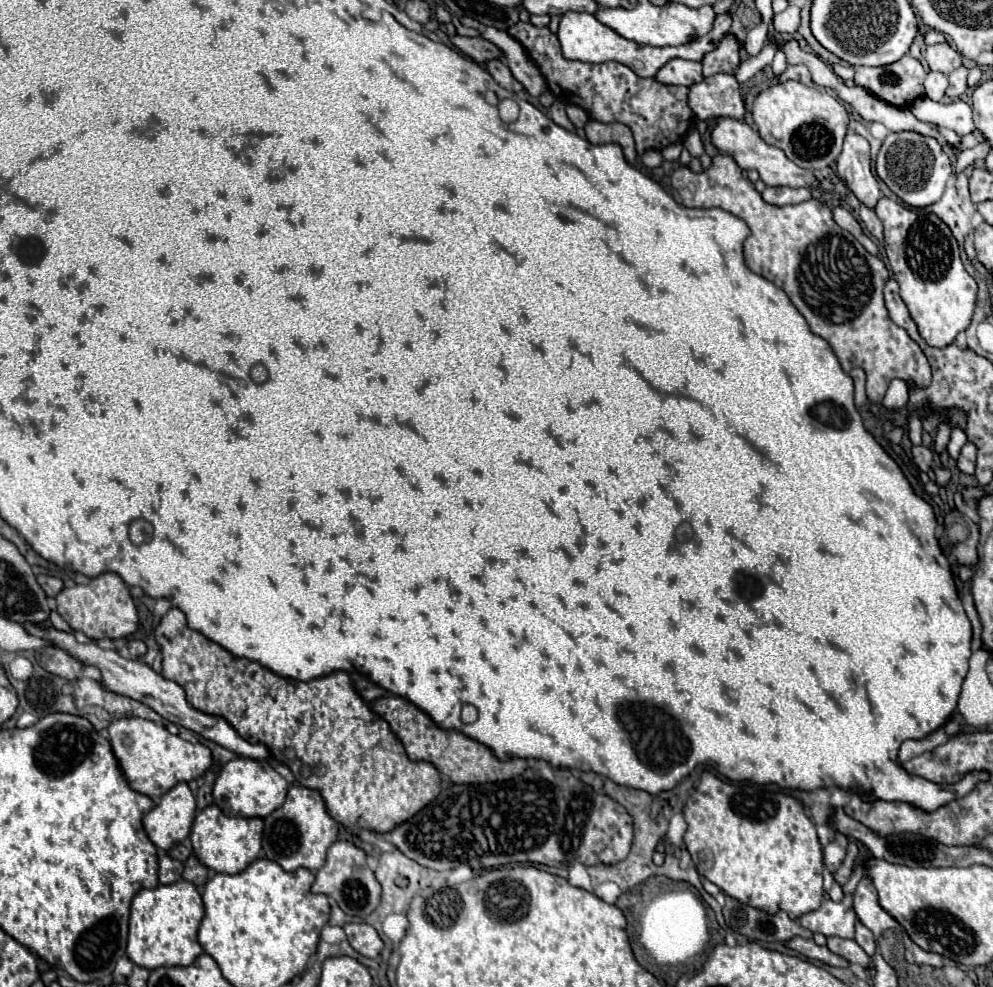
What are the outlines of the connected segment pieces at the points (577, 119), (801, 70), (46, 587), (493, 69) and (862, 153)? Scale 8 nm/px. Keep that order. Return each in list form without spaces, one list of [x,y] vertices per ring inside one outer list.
[[[567,105],[567,115],[569,115],[571,123],[573,123],[577,129],[583,129],[585,123],[589,121],[587,113],[585,113],[581,107],[577,107],[577,105]]]
[[[787,65],[787,71],[779,77],[779,81],[789,81],[789,79],[793,79],[793,81],[799,81],[799,83],[803,83],[803,85],[813,85],[813,79],[811,79],[811,73],[807,71],[807,67],[803,67],[803,65]]]
[[[39,575],[39,577],[37,577],[37,581],[39,581],[39,585],[43,587],[43,591],[45,591],[45,595],[47,595],[49,599],[55,599],[55,597],[57,597],[57,593],[63,589],[63,581],[61,581],[61,579],[57,579],[57,577]]]
[[[491,59],[491,61],[485,63],[485,69],[491,73],[491,77],[493,77],[501,87],[505,87],[505,89],[509,89],[509,91],[515,91],[515,93],[523,89],[523,85],[511,75],[509,67],[507,67],[503,61]]]
[[[847,133],[843,151],[837,157],[837,173],[861,203],[871,209],[877,205],[881,191],[871,173],[870,145],[865,137]]]

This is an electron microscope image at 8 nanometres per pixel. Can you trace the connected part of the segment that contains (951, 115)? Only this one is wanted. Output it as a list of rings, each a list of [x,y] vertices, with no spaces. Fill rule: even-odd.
[[[919,97],[909,109],[919,121],[953,129],[959,135],[967,135],[975,129],[971,119],[971,107],[965,101],[953,101],[945,105],[945,103],[935,103],[927,97]]]

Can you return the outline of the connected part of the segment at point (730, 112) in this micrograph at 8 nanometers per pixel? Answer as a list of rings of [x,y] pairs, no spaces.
[[[717,73],[713,77],[705,77],[701,83],[691,85],[689,103],[695,115],[703,121],[709,117],[743,119],[745,115],[739,83],[727,73]]]

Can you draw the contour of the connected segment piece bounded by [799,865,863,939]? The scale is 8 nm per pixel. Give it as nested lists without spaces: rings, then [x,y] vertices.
[[[855,865],[851,879],[843,885],[843,899],[839,903],[825,899],[817,911],[805,913],[799,919],[799,923],[813,933],[823,933],[825,937],[853,939],[855,921],[857,921],[857,915],[853,911],[853,893],[861,877],[863,877],[863,869],[861,865]]]

